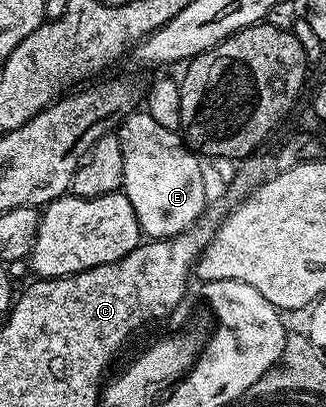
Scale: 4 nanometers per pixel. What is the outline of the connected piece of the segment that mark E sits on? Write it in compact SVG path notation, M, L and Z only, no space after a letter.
M132 111L122 118L117 130L121 151L124 155L124 179L121 192L133 203L133 211L139 220L140 230L148 238L166 239L176 237L186 229L192 228L207 205L207 185L203 182L203 169L195 150L187 147L187 142L176 130L161 127L153 115L145 111Z

